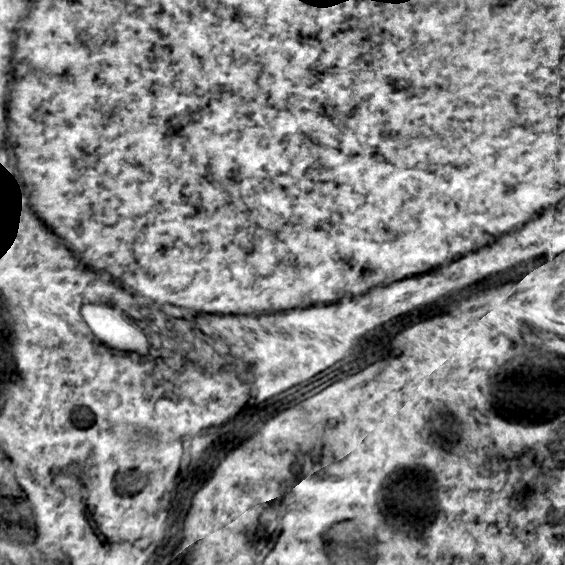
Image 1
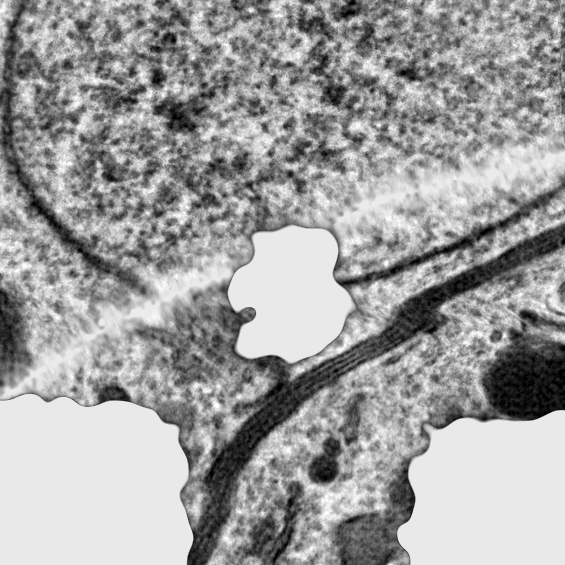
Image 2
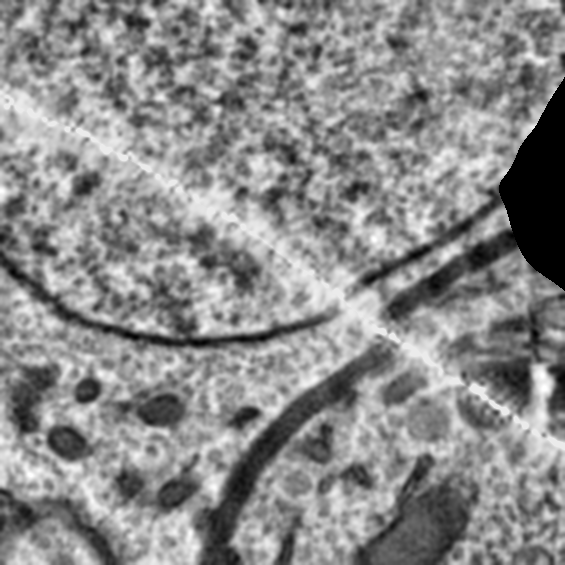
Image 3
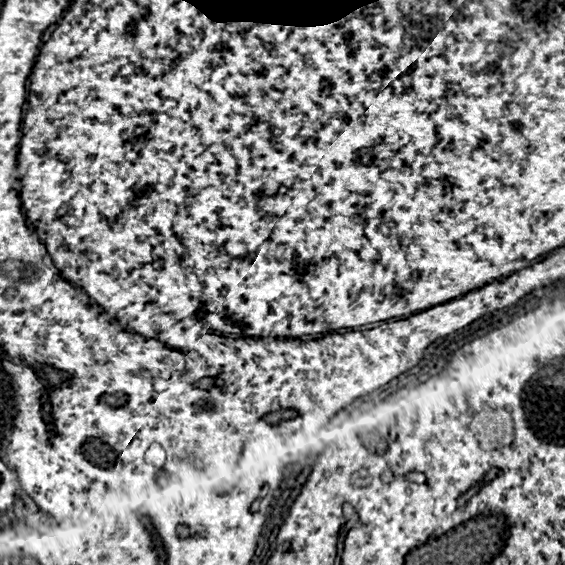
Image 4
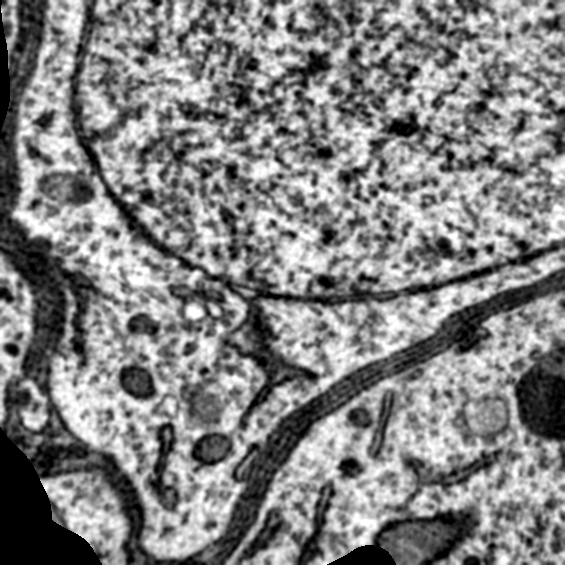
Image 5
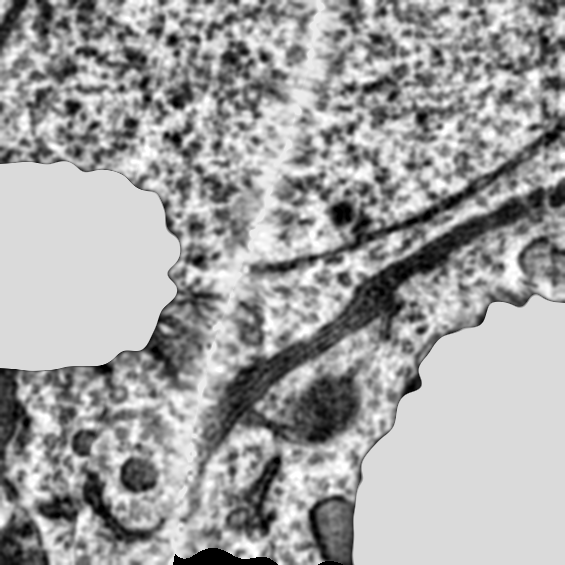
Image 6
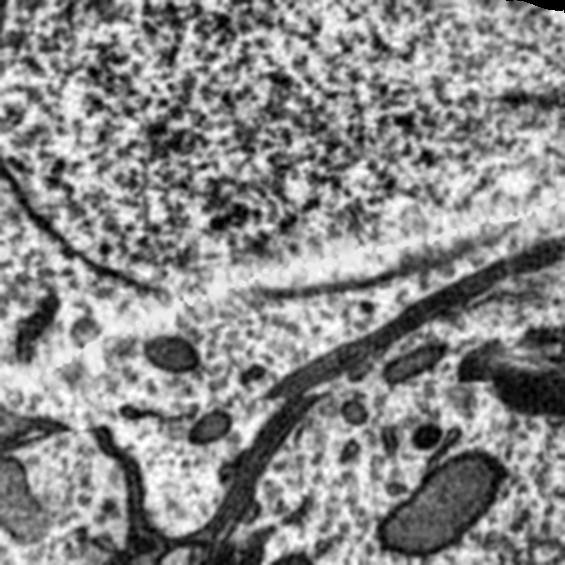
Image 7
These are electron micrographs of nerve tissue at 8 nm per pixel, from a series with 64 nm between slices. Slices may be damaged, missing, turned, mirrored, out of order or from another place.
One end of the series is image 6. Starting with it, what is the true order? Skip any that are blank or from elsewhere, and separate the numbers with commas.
6, 1, 2, 5, 4, 3, 7

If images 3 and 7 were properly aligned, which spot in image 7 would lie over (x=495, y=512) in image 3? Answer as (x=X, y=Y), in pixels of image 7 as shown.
(x=517, y=497)

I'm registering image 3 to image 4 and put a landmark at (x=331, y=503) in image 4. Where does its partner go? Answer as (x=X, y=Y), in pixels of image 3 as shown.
(x=272, y=509)

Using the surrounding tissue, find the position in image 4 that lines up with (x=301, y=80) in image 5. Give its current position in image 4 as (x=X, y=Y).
(x=245, y=142)

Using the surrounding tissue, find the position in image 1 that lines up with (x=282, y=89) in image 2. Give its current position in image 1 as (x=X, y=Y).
(x=278, y=103)

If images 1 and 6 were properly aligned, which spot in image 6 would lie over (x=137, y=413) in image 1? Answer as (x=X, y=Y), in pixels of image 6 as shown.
(x=143, y=403)

